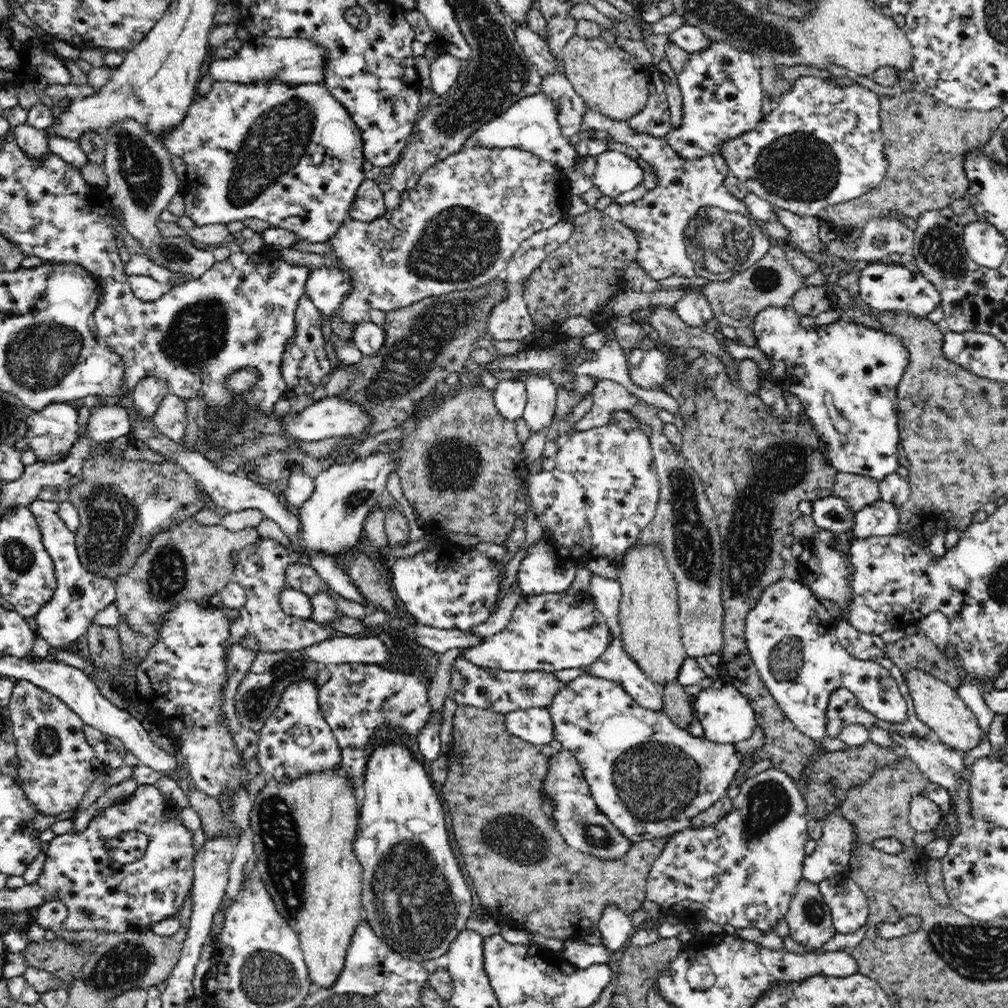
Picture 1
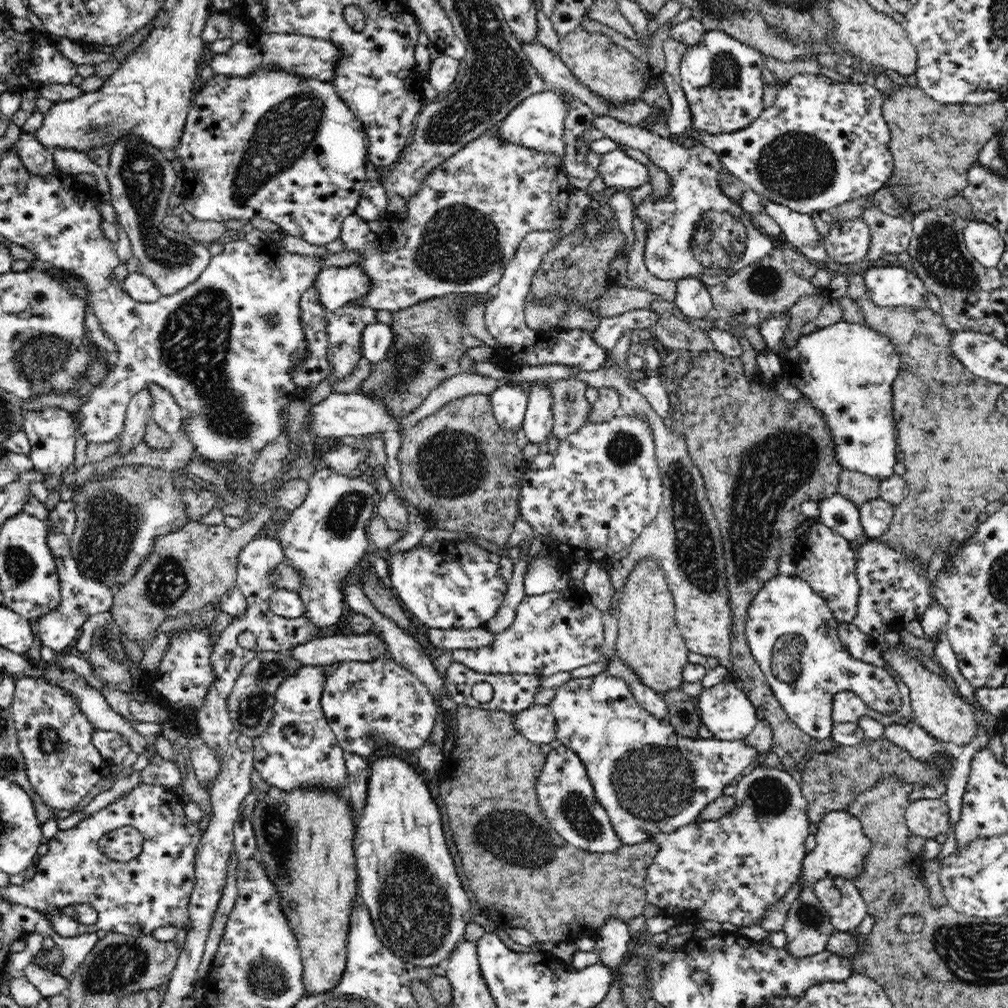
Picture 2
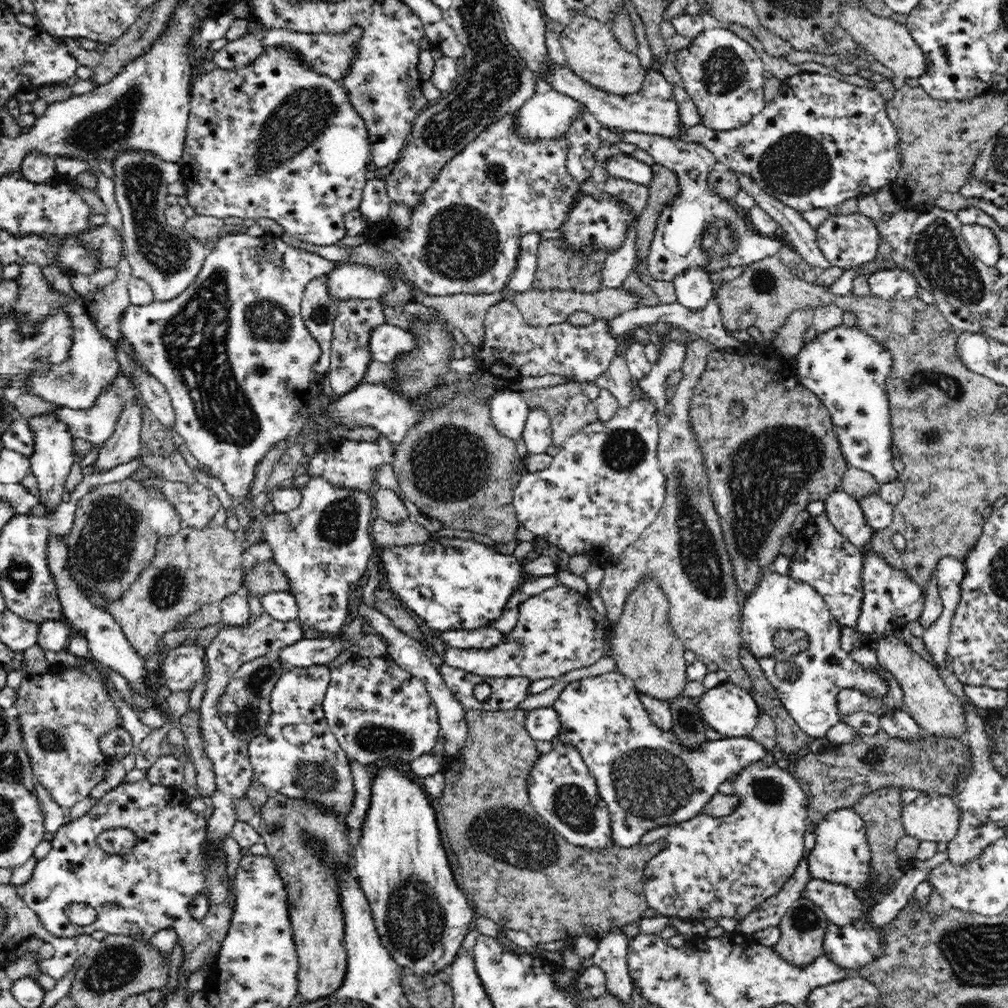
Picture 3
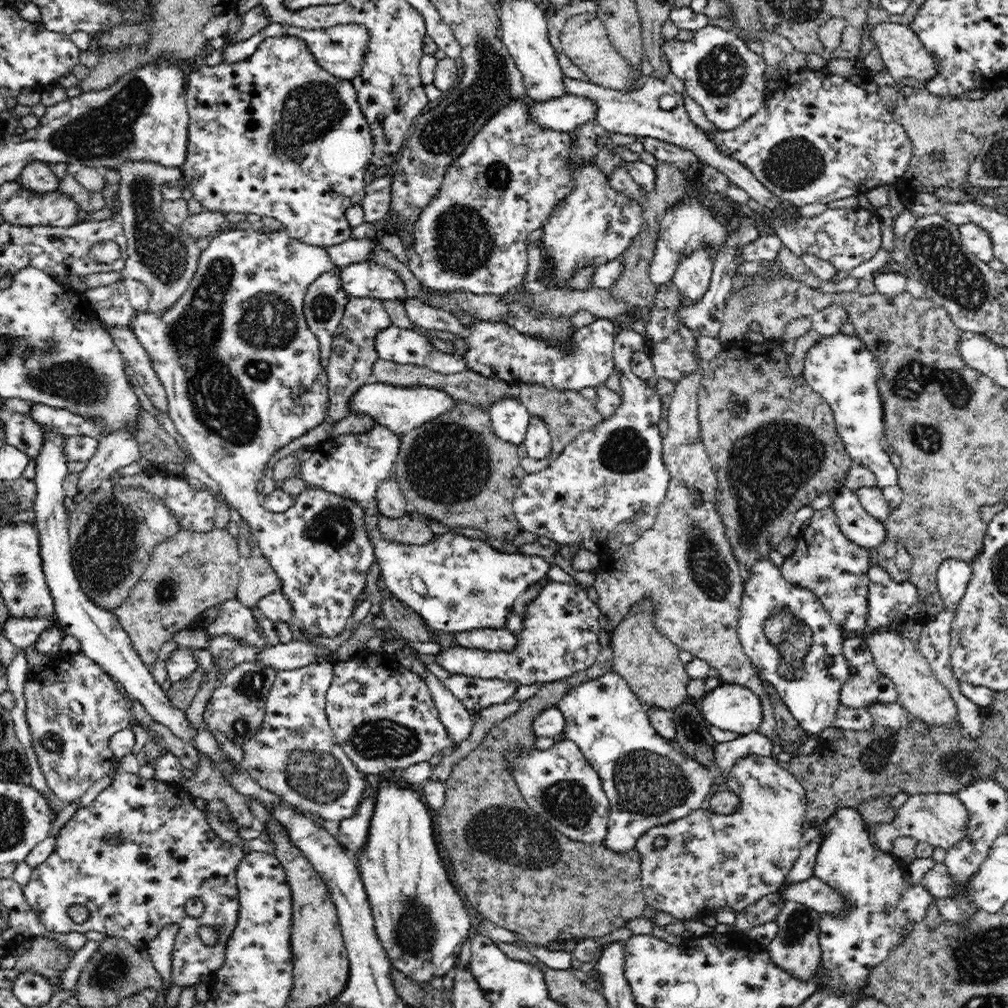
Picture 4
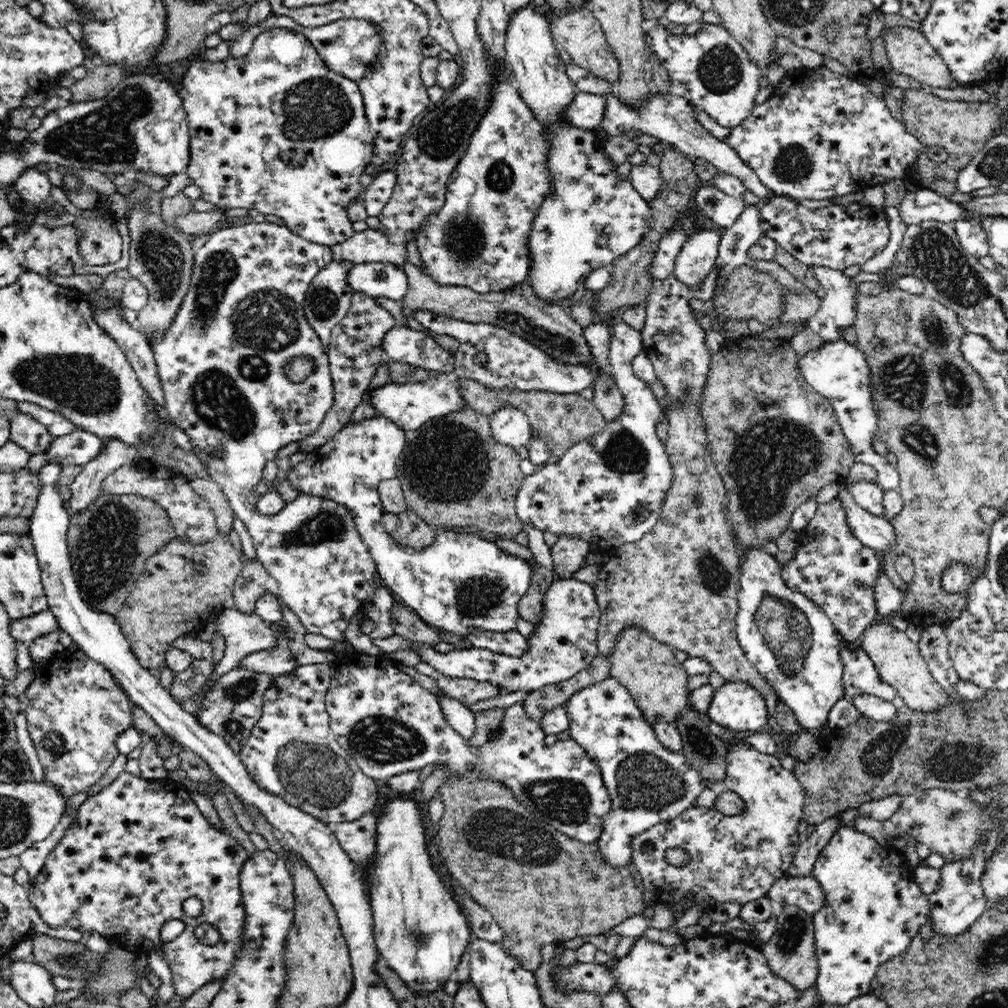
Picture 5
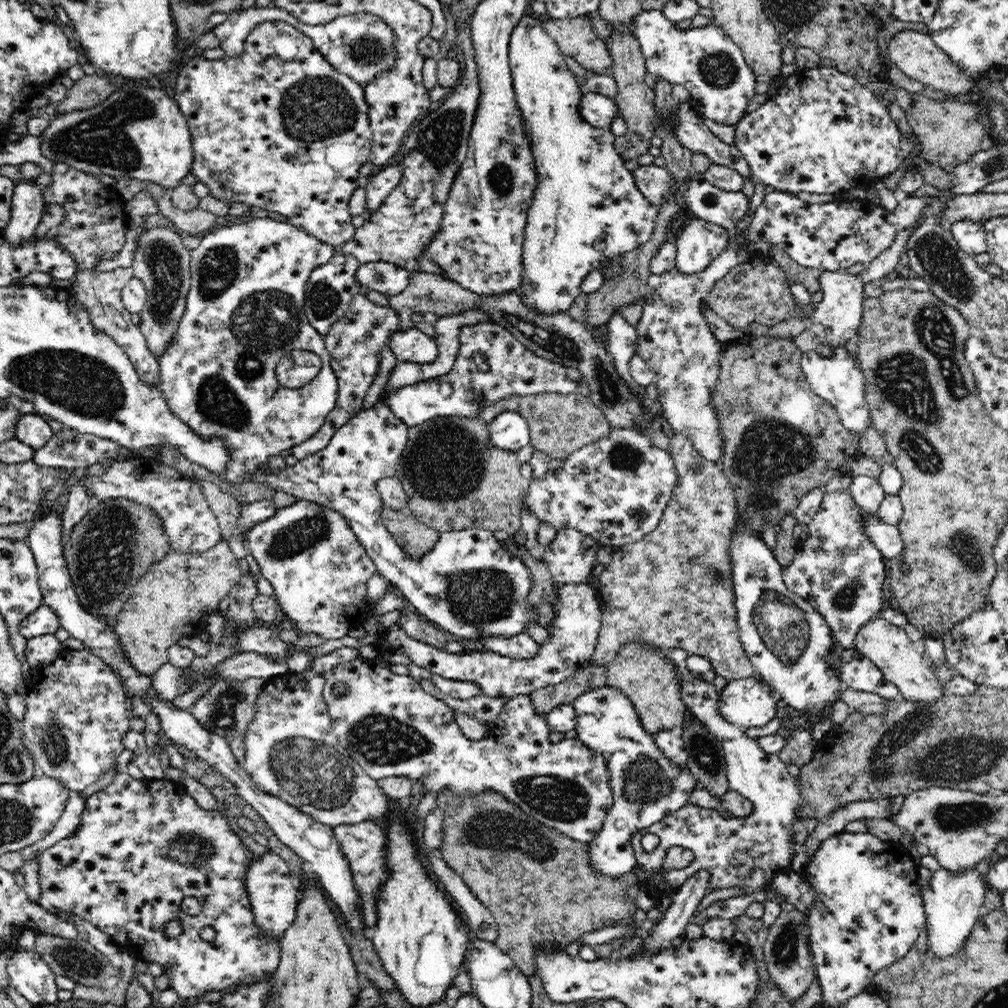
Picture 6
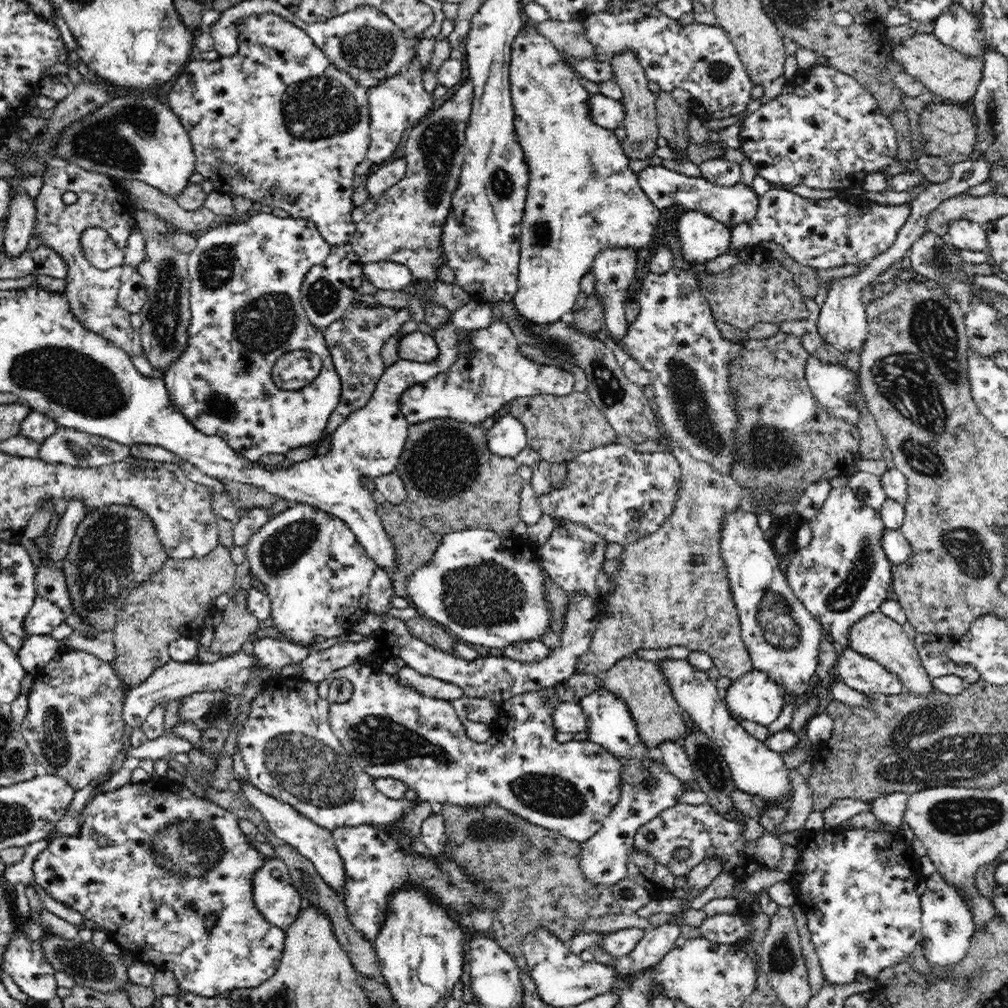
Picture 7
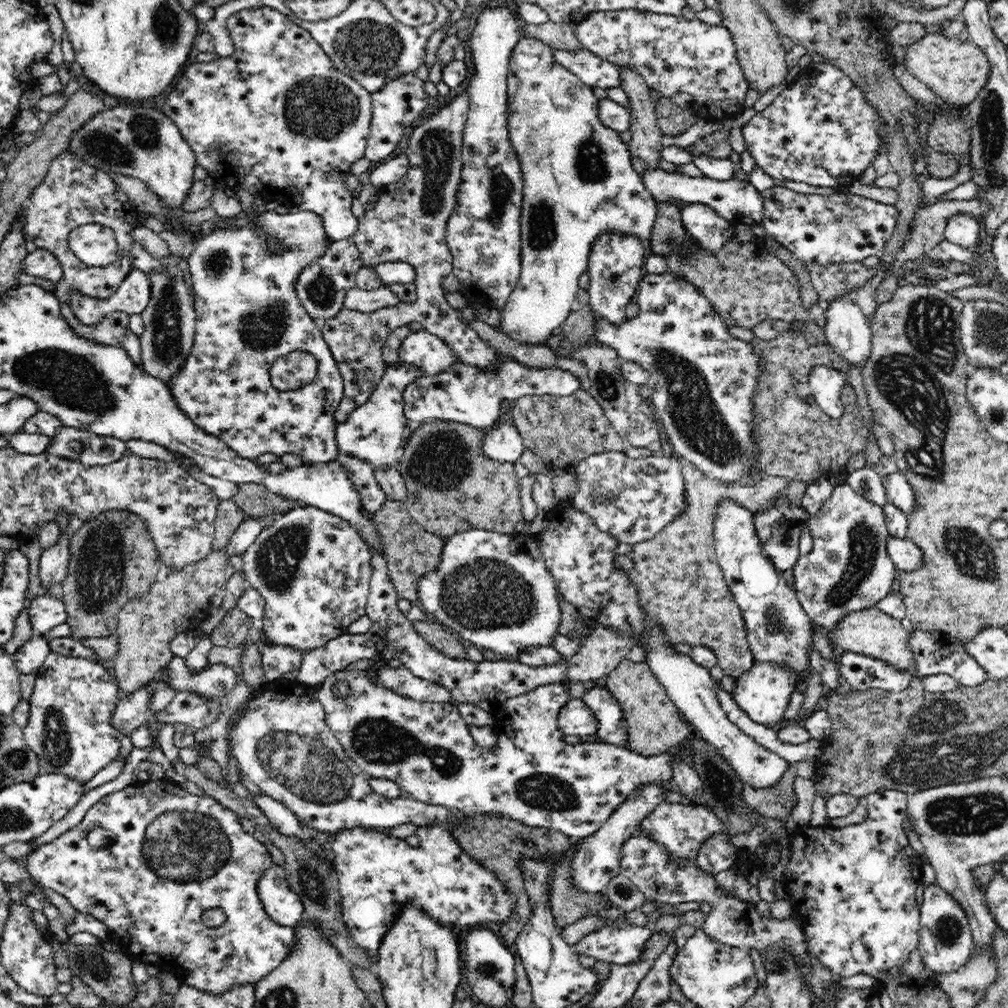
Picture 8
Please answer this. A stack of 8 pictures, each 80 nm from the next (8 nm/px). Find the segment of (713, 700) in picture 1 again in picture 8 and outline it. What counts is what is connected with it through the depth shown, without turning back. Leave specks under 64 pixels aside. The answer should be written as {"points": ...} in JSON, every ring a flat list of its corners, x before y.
{"points":[[755,662,750,670,736,678,736,688,731,696,754,722,780,726,792,693,801,687,800,676,792,666,785,666,784,662]]}

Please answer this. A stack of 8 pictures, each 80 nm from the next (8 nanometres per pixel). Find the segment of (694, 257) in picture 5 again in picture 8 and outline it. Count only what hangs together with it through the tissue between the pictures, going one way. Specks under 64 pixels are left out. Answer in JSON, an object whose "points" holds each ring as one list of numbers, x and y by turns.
{"points":[[688,203,681,205,681,218,685,231,688,232,705,250,718,251,732,237,726,234,730,230,730,222,722,219,718,212,704,203]]}

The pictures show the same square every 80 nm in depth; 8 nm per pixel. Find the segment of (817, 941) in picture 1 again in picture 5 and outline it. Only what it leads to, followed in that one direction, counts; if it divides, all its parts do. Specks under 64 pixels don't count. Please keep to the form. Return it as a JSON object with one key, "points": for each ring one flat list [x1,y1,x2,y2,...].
{"points":[[783,905,782,912,777,917,774,934,765,942,760,950,766,957,770,972,790,984,791,988,805,991,815,986,818,974,818,957,814,950,814,921,812,915,794,905]]}

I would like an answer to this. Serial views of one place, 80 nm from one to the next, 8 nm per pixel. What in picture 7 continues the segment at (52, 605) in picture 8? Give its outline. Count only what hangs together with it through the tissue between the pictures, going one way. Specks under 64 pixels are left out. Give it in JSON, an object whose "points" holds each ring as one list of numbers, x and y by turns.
{"points":[[34,599,30,612,23,623,23,631,29,635,50,635,57,626,66,622,66,614,52,599]]}

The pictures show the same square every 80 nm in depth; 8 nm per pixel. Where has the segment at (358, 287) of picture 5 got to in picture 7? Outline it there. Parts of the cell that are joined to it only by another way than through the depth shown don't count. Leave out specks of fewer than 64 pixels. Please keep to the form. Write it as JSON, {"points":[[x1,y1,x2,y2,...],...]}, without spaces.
{"points":[[382,261,362,265,363,275,380,290,402,290,415,280,409,267,402,263]]}

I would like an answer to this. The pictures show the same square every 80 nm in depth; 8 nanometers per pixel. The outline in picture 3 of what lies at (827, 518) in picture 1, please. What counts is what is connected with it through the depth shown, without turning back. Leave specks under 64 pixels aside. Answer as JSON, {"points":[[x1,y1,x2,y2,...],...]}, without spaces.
{"points":[[848,491,833,492,825,500,825,513,827,521,856,547,870,546,876,527,868,523,859,501]]}

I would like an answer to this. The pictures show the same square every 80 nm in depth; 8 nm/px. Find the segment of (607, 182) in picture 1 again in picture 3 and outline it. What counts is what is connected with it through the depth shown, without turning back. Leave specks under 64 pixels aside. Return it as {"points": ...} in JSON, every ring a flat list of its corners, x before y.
{"points":[[616,155,609,157,606,161,605,167,609,177,623,178,648,186,653,179,651,166,630,155]]}

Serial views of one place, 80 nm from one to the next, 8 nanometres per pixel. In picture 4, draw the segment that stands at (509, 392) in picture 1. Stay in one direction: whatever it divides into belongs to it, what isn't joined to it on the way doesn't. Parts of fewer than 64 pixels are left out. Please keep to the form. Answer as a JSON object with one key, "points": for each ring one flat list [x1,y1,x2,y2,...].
{"points":[[504,397,487,408,494,434,511,445,522,444,529,428,528,409,514,399]]}

